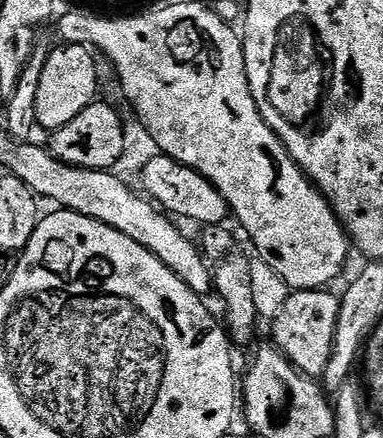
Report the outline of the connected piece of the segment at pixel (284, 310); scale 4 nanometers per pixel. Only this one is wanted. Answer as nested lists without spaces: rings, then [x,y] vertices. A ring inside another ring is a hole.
[[[294,290],[281,303],[273,319],[272,346],[276,347],[302,375],[317,381],[324,376],[327,361],[331,361],[331,349],[339,321],[341,300],[332,295],[332,290]]]

